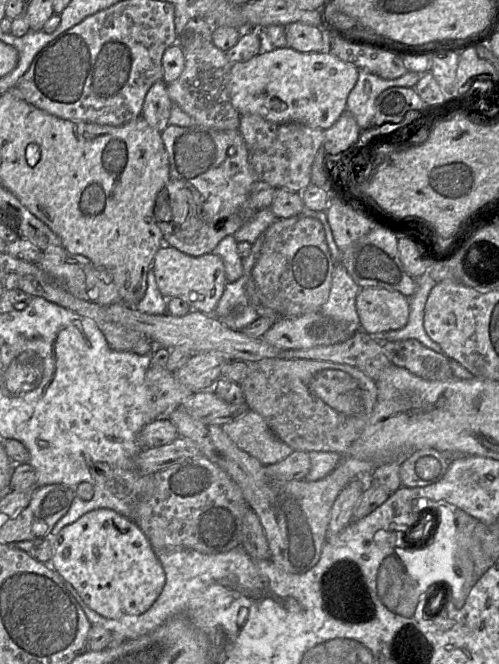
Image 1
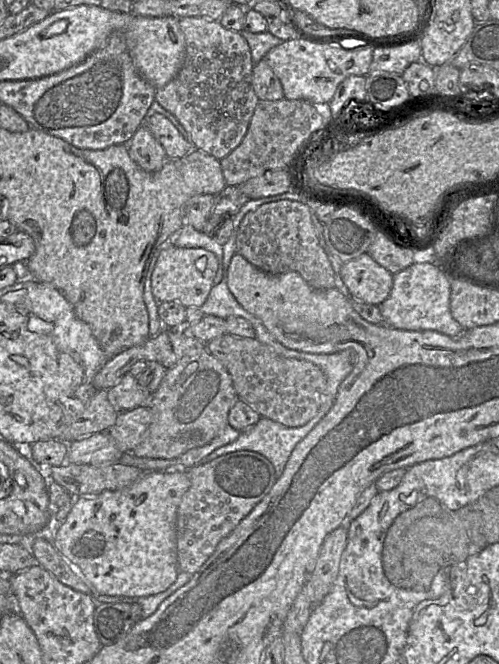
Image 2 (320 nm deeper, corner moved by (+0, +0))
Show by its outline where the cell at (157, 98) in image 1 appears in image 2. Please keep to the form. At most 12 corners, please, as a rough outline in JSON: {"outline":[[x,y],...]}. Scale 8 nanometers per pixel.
{"outline":[[144,124],[128,142],[133,162],[147,172],[168,159]]}

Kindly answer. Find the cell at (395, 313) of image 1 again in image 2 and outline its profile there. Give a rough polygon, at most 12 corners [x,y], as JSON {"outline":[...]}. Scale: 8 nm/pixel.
{"outline":[[367,252],[343,263],[350,296],[380,305],[393,274]]}

